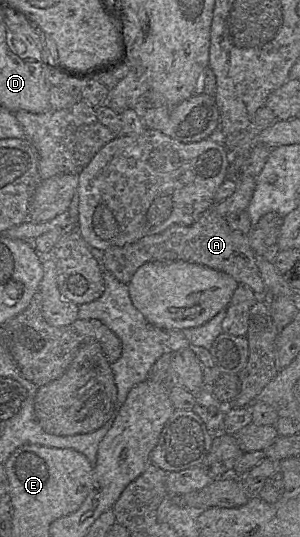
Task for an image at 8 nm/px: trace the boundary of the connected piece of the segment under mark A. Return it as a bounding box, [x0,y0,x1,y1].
[104,207,268,297]

